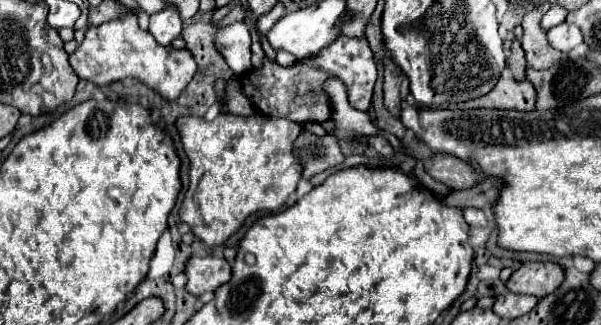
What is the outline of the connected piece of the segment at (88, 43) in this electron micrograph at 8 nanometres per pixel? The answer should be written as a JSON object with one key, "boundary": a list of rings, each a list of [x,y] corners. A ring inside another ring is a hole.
{"boundary":[[[120,18],[100,26],[90,26],[78,50],[70,56],[70,66],[80,78],[94,82],[96,86],[134,78],[166,100],[176,100],[196,72],[196,62],[188,48],[174,50],[172,46],[160,46],[154,42],[150,32],[140,30],[136,18]]]}

